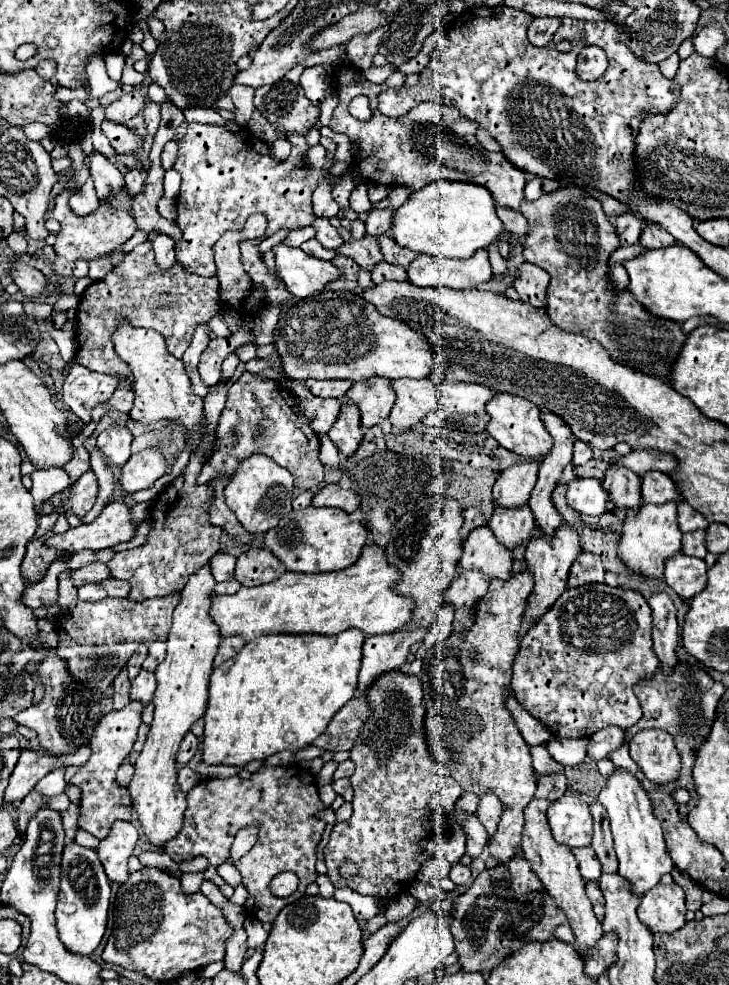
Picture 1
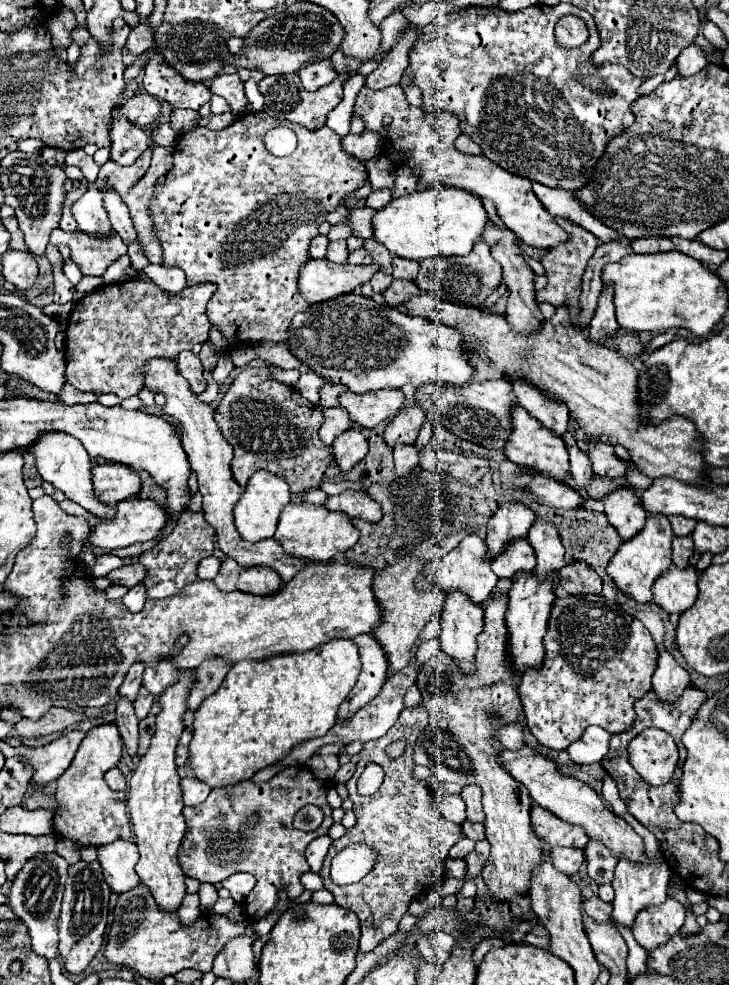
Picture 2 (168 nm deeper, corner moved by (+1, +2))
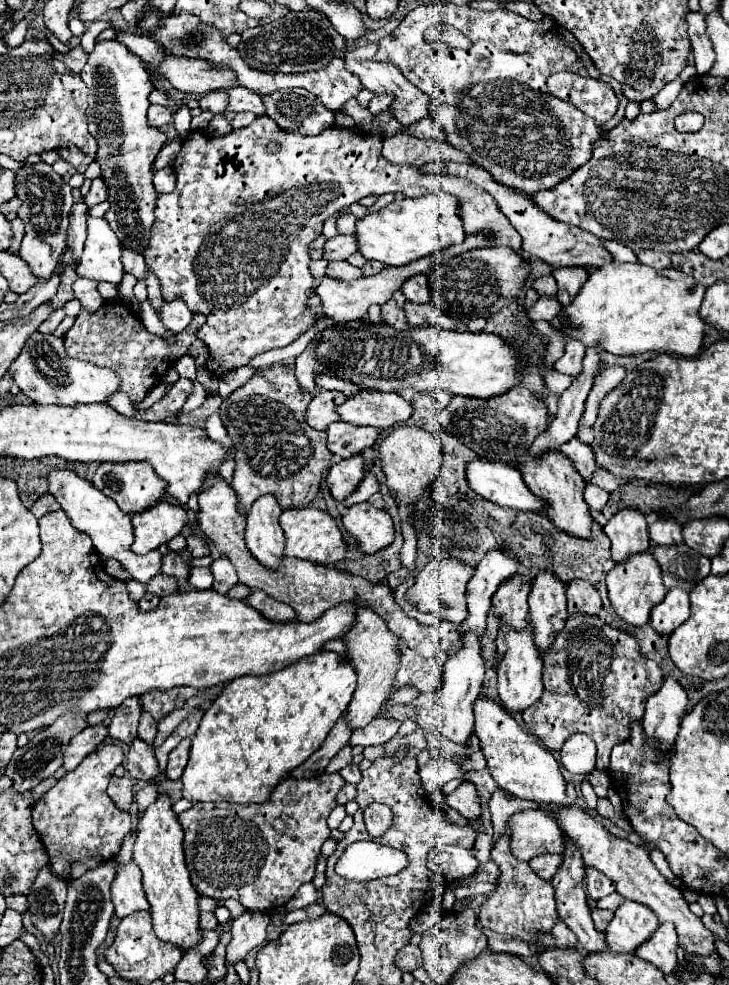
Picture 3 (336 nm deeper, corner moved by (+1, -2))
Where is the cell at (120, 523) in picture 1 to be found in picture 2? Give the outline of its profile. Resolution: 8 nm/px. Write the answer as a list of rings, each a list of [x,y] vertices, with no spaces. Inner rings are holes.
[[[129,498],[117,504],[117,516],[115,520],[101,520],[99,526],[89,534],[89,542],[99,548],[125,548],[137,542],[147,542],[159,536],[159,532],[165,528],[169,520],[169,514],[165,506],[153,502],[153,500],[143,500],[143,498]]]

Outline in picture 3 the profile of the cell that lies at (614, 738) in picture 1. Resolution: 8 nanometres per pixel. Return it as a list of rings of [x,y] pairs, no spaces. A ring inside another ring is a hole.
[[[573,734],[561,748],[561,764],[573,774],[589,774],[597,764],[597,748],[591,736]]]

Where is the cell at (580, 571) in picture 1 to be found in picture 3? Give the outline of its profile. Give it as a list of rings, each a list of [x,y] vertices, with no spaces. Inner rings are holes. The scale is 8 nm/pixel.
[[[571,580],[571,584],[567,584],[567,610],[569,614],[599,614],[601,596],[597,588],[585,580]]]

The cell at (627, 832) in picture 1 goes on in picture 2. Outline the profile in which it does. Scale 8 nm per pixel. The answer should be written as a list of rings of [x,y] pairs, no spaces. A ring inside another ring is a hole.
[[[621,860],[615,870],[615,880],[611,882],[615,888],[611,918],[625,928],[633,928],[633,922],[641,910],[659,906],[667,900],[667,880],[671,874],[673,872],[667,868],[667,864],[657,864],[653,860],[649,860],[649,864],[627,864],[627,860]]]

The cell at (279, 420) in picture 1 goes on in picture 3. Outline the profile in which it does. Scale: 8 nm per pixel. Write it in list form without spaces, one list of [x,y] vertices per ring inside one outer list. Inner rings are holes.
[[[277,364],[271,368],[265,368],[257,374],[253,374],[241,388],[237,388],[229,398],[223,400],[219,414],[223,420],[223,426],[227,428],[227,434],[233,442],[235,452],[235,470],[233,470],[233,482],[239,496],[239,508],[243,512],[249,512],[251,504],[271,492],[277,496],[281,508],[301,508],[311,504],[319,494],[319,484],[325,474],[325,470],[337,460],[325,446],[327,432],[315,432],[307,424],[307,404],[313,400],[311,394],[299,392],[299,384],[295,380],[295,366],[293,364]]]

